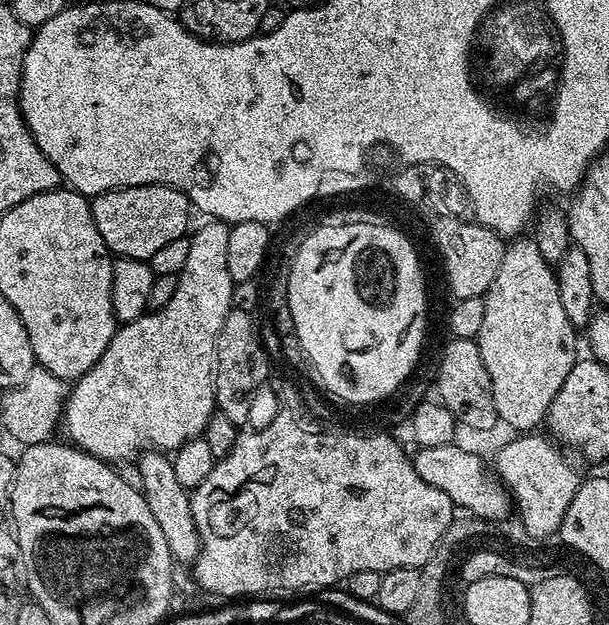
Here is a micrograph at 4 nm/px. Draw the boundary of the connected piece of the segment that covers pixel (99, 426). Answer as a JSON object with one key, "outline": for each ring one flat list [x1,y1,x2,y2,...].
{"outline":[[216,220,206,221,206,226,201,226,197,231,192,231,187,248,187,264,183,264,180,274,177,275,177,287,175,296,167,302,161,310,149,310,135,319,133,322,126,322,113,334,111,344,99,356,92,368,83,377,76,379,68,391,65,405,63,407,63,430,69,433,68,441,78,450,86,454,93,454,94,457,101,459,102,462,118,464,136,459,138,455,145,451,153,452,176,452,181,449,181,445,189,442,192,438,200,438,204,435,205,426,215,413,215,399,213,397,213,376,215,373,215,355,217,352,217,337,219,328,223,328,223,320,227,320,229,311,234,309,232,304,232,290,234,282,231,280,231,272,227,272,227,236,229,226]]}

